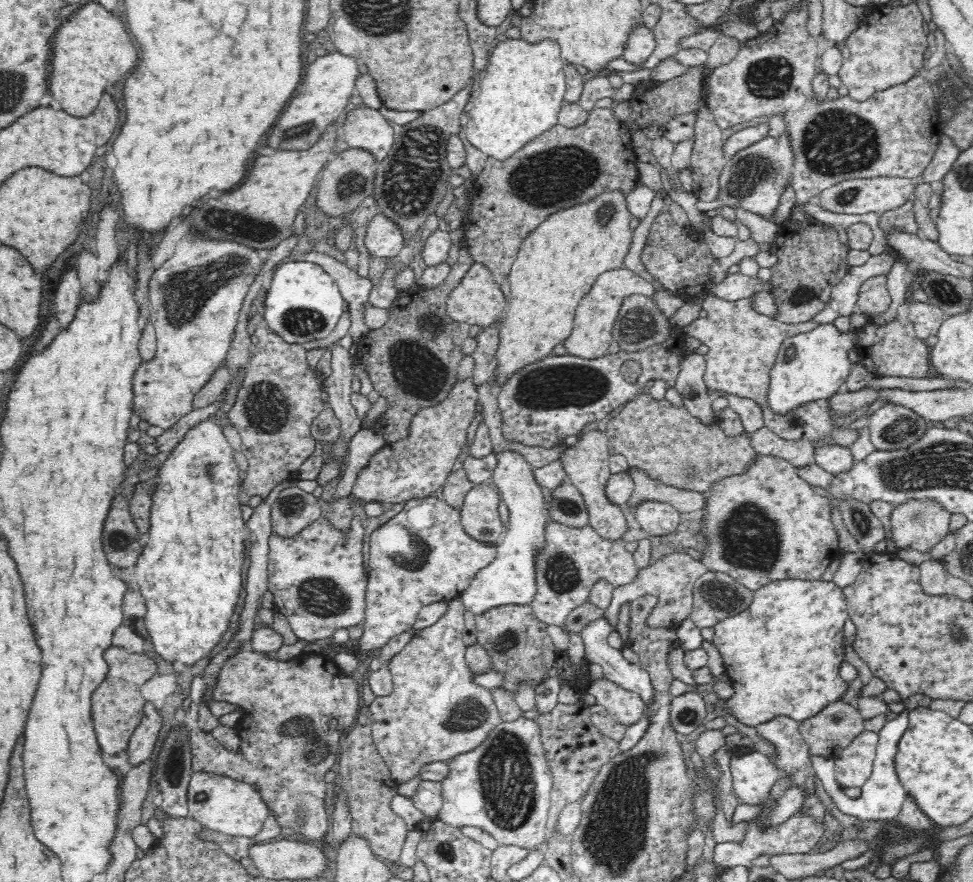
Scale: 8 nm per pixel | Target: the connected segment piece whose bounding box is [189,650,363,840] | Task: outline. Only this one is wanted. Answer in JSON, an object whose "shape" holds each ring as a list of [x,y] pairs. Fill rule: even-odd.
{"shape":[[[240,650],[238,653],[230,657],[222,666],[220,667],[220,672],[218,672],[218,678],[214,682],[212,689],[212,698],[216,701],[224,701],[232,706],[240,706],[245,712],[244,719],[242,719],[241,724],[236,724],[235,729],[240,736],[240,744],[237,751],[232,751],[227,749],[219,741],[217,741],[211,733],[202,731],[200,728],[195,728],[189,731],[189,737],[191,742],[191,769],[194,772],[210,772],[214,774],[219,774],[228,778],[233,778],[237,781],[246,782],[252,786],[256,786],[256,791],[260,794],[262,800],[265,802],[266,806],[276,818],[278,824],[282,828],[286,828],[287,832],[291,832],[293,836],[299,838],[322,838],[328,830],[328,815],[326,816],[326,810],[324,807],[326,798],[326,781],[324,781],[325,774],[332,768],[336,756],[339,752],[340,736],[348,730],[348,728],[354,727],[357,723],[357,717],[362,711],[359,702],[358,686],[356,684],[357,678],[354,676],[348,676],[342,674],[340,669],[337,667],[334,660],[328,658],[326,655],[322,656],[319,653],[306,653],[294,659],[284,662],[284,660],[274,660],[274,658],[268,658],[267,653],[261,653],[258,651],[248,651]]]}

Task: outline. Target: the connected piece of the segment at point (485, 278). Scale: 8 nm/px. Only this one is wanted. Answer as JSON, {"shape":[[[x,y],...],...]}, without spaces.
{"shape":[[[474,261],[458,286],[449,294],[446,307],[448,315],[458,324],[478,325],[483,329],[496,322],[501,322],[507,303],[500,285],[493,279],[491,271],[484,264]]]}

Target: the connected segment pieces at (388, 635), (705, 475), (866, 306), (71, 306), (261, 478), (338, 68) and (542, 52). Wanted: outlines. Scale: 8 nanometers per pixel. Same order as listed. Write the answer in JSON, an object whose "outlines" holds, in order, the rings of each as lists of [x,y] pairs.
{"outlines":[[[[429,495],[409,498],[401,512],[370,534],[369,544],[365,618],[363,634],[358,640],[362,653],[381,649],[395,636],[413,628],[422,606],[461,598],[475,574],[490,566],[496,556],[496,546],[478,542],[466,534],[461,523],[461,511],[452,508],[444,499]]],[[[648,394],[637,395],[626,402],[616,416],[607,423],[604,434],[609,446],[615,452],[622,454],[631,468],[642,470],[646,477],[658,480],[666,486],[674,486],[682,490],[694,490],[707,494],[711,486],[724,478],[748,473],[752,465],[760,460],[761,456],[751,445],[750,433],[728,437],[720,426],[719,420],[714,417],[710,423],[705,423],[692,416],[684,405],[676,405],[665,397],[652,397]]],[[[880,274],[865,280],[859,288],[856,310],[870,316],[870,321],[886,312],[890,306],[891,296],[887,291],[886,279],[886,274]]],[[[76,270],[66,272],[54,294],[54,312],[58,318],[60,330],[66,330],[76,318],[76,312],[80,308],[80,289],[81,282],[76,278]]],[[[265,330],[259,334],[244,380],[239,388],[235,403],[226,414],[234,430],[240,434],[241,448],[248,462],[248,472],[243,481],[242,491],[248,496],[268,496],[280,482],[292,482],[300,474],[300,466],[312,458],[316,439],[310,435],[310,424],[324,410],[322,396],[323,380],[321,372],[308,363],[307,351],[300,343],[284,342],[280,335]]],[[[336,51],[318,57],[316,62],[308,66],[296,98],[292,98],[288,110],[284,110],[284,116],[268,136],[268,146],[280,150],[308,150],[314,146],[323,137],[328,125],[345,115],[344,109],[349,104],[348,98],[356,92],[355,84],[359,76],[358,58],[354,56]]],[[[521,38],[500,41],[489,56],[486,74],[478,82],[476,96],[470,96],[466,125],[467,141],[487,157],[506,161],[527,142],[558,124],[566,87],[563,58],[551,40],[532,45]]]]}

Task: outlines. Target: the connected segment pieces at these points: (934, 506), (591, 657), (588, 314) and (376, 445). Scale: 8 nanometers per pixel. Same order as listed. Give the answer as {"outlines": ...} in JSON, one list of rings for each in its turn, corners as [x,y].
{"outlines":[[[[930,497],[907,498],[897,504],[890,513],[891,539],[896,548],[912,549],[919,552],[928,552],[950,532],[950,516],[952,513],[936,499]]],[[[605,618],[590,622],[582,634],[585,658],[589,663],[600,664],[604,678],[625,690],[638,694],[647,704],[652,702],[652,682],[640,664],[632,664],[624,659],[620,650],[608,645],[606,639],[615,630]]],[[[624,267],[599,274],[590,292],[580,301],[571,336],[563,342],[567,354],[587,359],[604,356],[610,348],[610,342],[613,341],[612,332],[624,299],[634,293],[650,297],[656,294],[656,289],[647,280]]],[[[361,429],[350,438],[346,456],[346,470],[342,472],[340,482],[336,486],[336,497],[351,494],[356,480],[363,474],[364,468],[370,464],[372,456],[380,452],[388,443],[377,433],[376,429]]]]}

